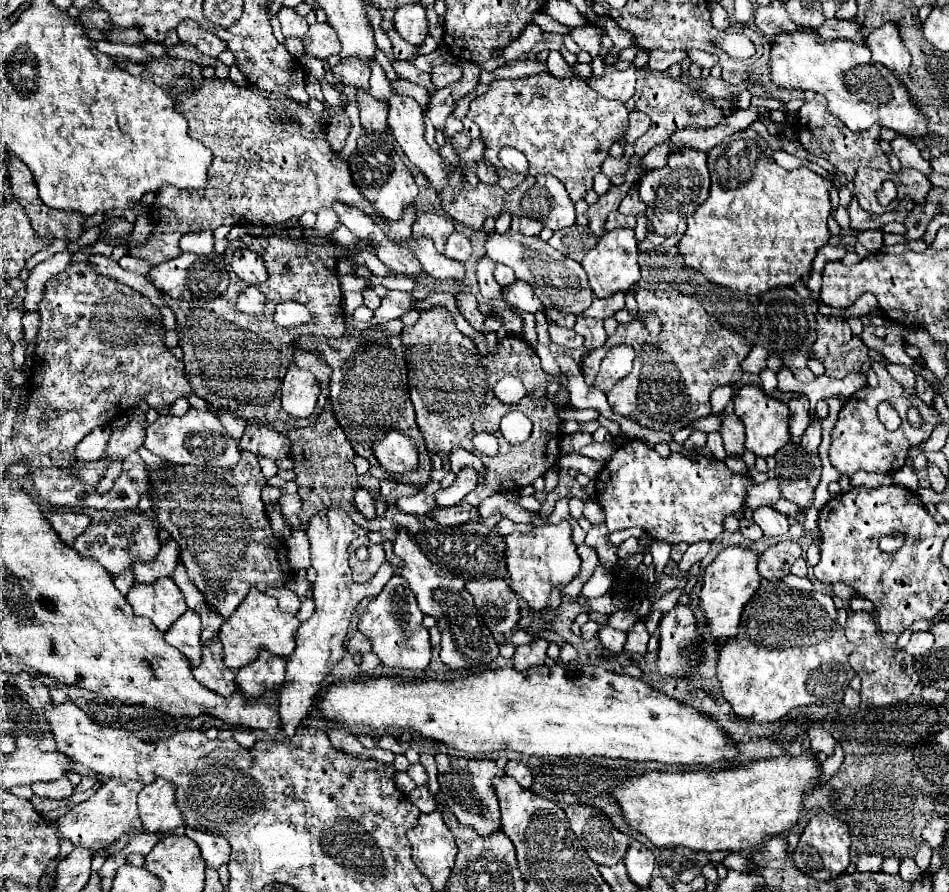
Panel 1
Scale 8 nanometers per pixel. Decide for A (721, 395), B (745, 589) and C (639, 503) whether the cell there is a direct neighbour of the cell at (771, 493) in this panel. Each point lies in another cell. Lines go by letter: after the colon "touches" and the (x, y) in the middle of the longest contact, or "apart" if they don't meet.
A: apart
B: apart
C: touches (746, 494)

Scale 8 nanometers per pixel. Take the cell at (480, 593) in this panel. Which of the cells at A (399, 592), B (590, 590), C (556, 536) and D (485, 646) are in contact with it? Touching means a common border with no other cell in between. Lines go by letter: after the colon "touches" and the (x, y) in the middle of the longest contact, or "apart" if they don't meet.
A: apart
B: apart
C: touches (513, 591)
D: touches (476, 608)

